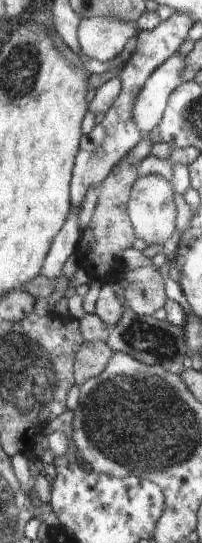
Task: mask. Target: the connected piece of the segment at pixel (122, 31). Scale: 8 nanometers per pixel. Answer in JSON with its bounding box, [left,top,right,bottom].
[78,16,139,62]

